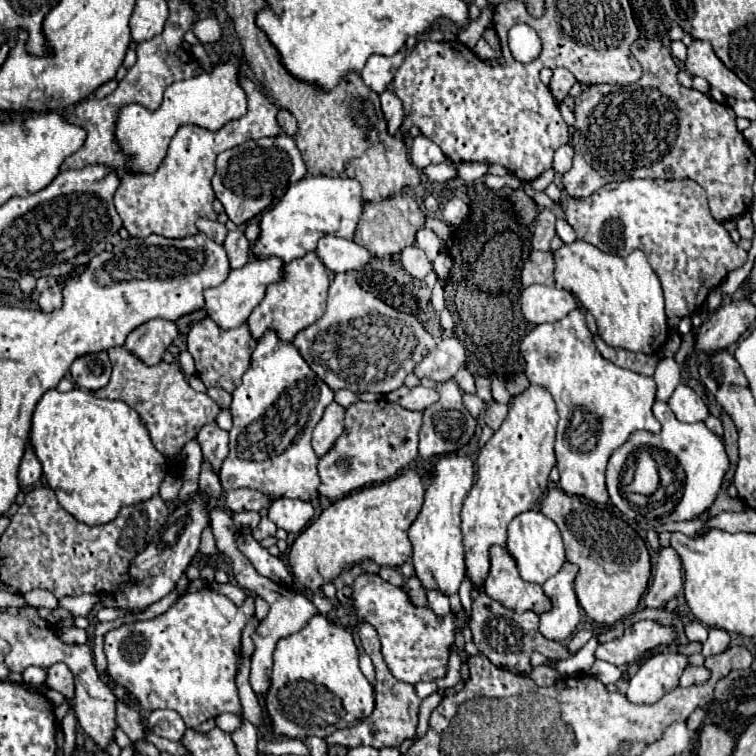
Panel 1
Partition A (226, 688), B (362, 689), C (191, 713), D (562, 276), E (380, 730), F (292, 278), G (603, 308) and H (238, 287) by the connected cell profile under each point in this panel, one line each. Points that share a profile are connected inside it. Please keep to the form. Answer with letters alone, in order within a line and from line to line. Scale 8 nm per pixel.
A C
B
D G
E
F
H

